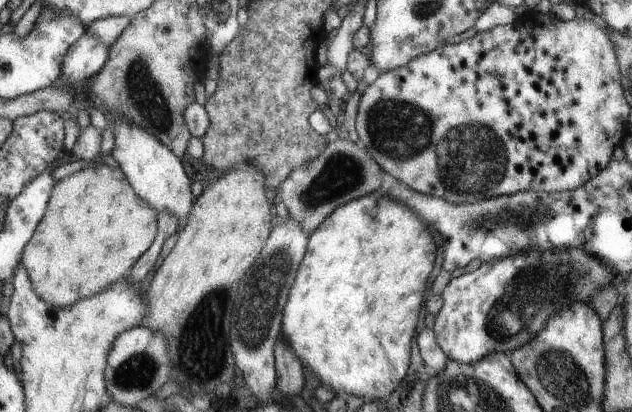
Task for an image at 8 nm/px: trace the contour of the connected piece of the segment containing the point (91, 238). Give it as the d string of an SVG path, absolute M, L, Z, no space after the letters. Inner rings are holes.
M99 161L97 166L88 165L87 168L82 168L70 176L65 176L58 180L57 183L53 184L53 188L51 188L51 196L49 200L47 200L42 220L38 222L37 229L23 249L21 264L30 277L30 282L35 294L38 294L39 298L50 303L53 307L67 307L69 304L73 304L75 300L85 298L85 296L91 294L97 294L97 292L101 292L105 286L109 286L111 282L117 282L117 280L124 278L129 272L129 268L150 248L151 242L154 241L155 233L158 232L157 214L158 213L155 212L151 206L147 206L147 202L144 202L135 194L134 188L119 167L111 168Z

